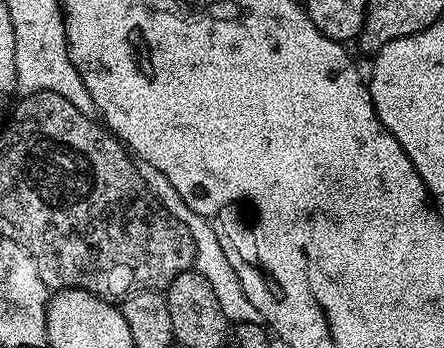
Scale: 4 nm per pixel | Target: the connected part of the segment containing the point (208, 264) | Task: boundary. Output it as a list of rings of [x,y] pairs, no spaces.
[[[139,162],[138,172],[140,177],[144,177],[150,192],[154,194],[155,201],[168,214],[176,217],[176,221],[185,225],[188,233],[192,233],[192,241],[196,245],[198,254],[194,259],[193,270],[198,271],[200,277],[204,277],[204,281],[208,281],[208,285],[212,285],[212,293],[216,293],[216,301],[220,301],[220,309],[224,309],[224,317],[227,321],[231,324],[262,323],[260,309],[256,309],[256,305],[252,305],[252,301],[248,301],[248,297],[244,297],[244,289],[240,289],[240,277],[236,277],[236,269],[232,269],[232,265],[228,265],[228,257],[224,257],[224,249],[220,249],[220,241],[216,241],[216,233],[212,229],[212,225],[208,225],[208,221],[204,217],[200,217],[200,213],[196,213],[196,209],[192,209],[188,205],[188,201],[184,201],[184,197],[180,197],[180,193],[176,193],[172,181],[168,181],[168,177],[164,177],[164,173],[160,173],[160,169],[156,169],[156,165]]]

